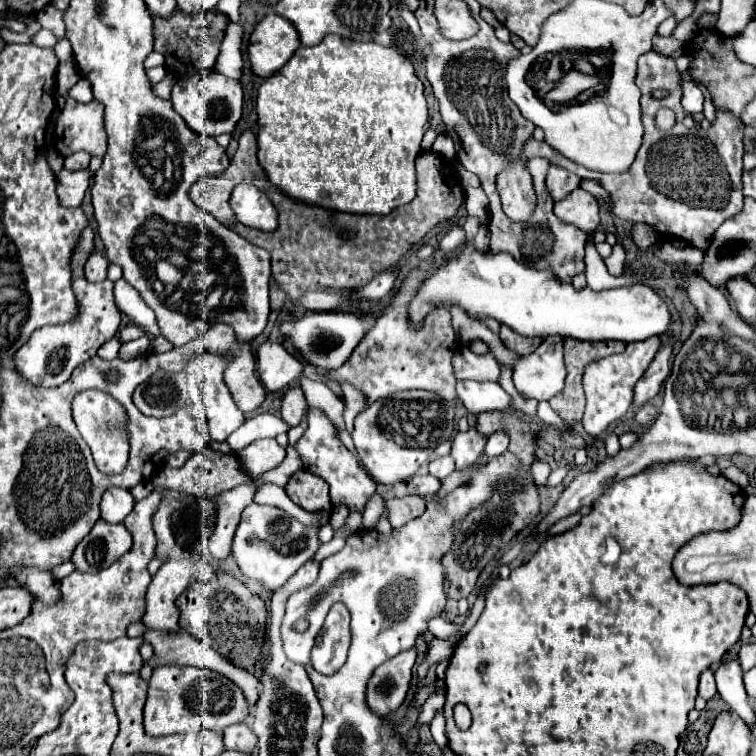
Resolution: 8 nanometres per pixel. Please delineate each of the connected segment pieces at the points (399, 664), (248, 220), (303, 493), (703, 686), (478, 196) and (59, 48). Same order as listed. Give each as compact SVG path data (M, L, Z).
M412 646L398 656L382 662L374 670L366 688L366 704L376 716L390 716L402 706L410 686L416 656L418 650Z
M239 184L229 200L236 219L250 228L276 230L278 216L270 200L251 184Z
M306 470L296 472L288 480L284 490L306 512L332 510L332 502L330 502L330 494L328 494L328 484L320 476L314 476L310 472L306 472Z
M704 670L700 674L700 684L698 684L698 694L704 698L704 700L710 700L714 694L716 694L716 684L714 684L714 674L712 670Z
M464 188L466 194L466 210L472 216L478 216L484 224L488 222L488 198L482 188Z
M63 37L54 46L55 54L58 58L59 63L66 62L72 56L71 44L66 37Z

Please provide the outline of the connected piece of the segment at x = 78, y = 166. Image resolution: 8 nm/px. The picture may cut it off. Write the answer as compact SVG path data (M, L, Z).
M76 152L74 156L68 156L64 160L64 168L66 170L82 170L82 168L86 168L90 164L90 158L92 156L88 152Z

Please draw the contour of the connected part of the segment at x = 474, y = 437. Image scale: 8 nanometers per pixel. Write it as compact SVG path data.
M468 428L466 432L458 432L454 436L450 456L456 460L456 470L468 470L474 466L486 448L486 436L480 434L476 428Z

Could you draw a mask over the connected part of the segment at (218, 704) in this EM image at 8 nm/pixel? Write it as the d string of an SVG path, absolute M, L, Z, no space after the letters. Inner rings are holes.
M160 666L154 670L148 700L144 706L144 730L148 736L198 734L208 728L222 732L230 724L240 724L250 716L242 690L226 676L214 670L200 670L194 666Z

